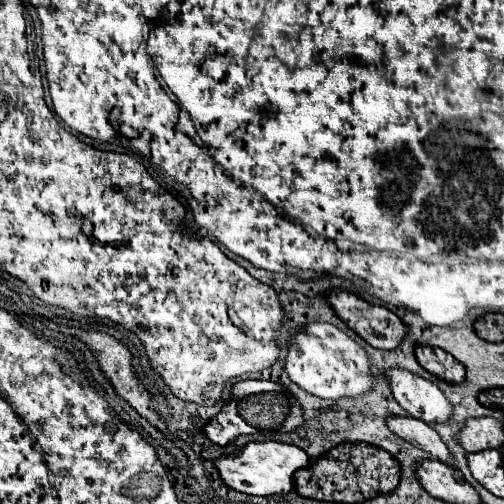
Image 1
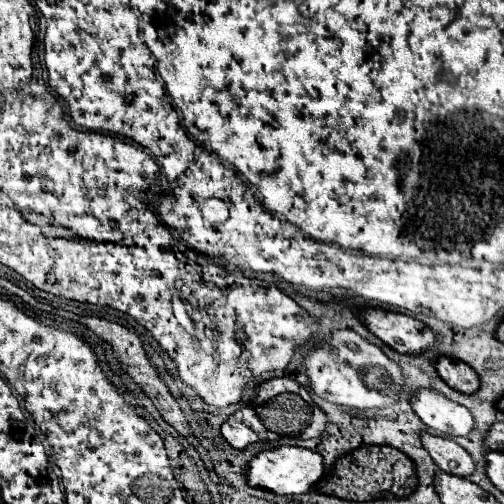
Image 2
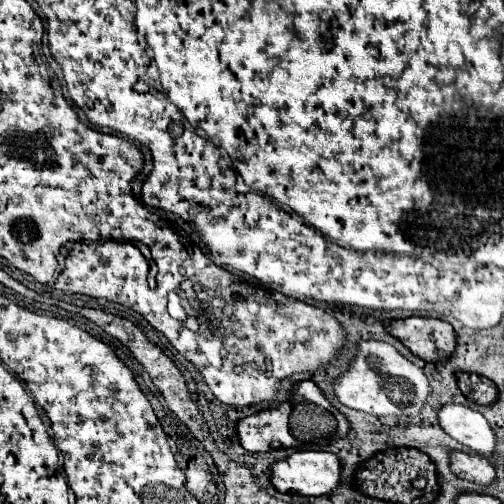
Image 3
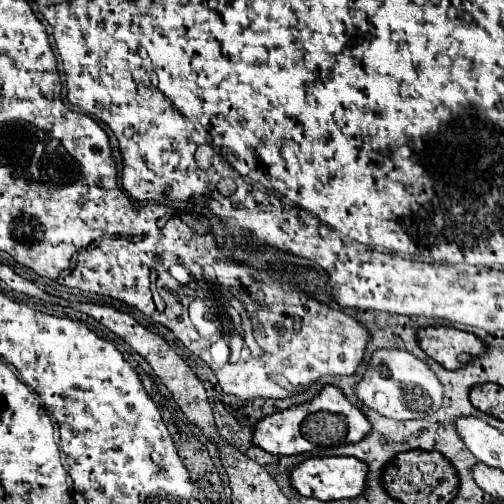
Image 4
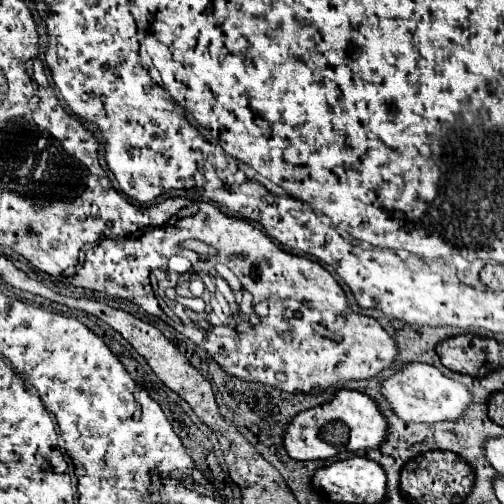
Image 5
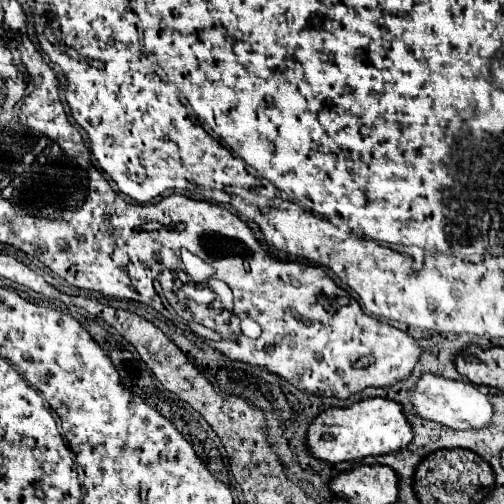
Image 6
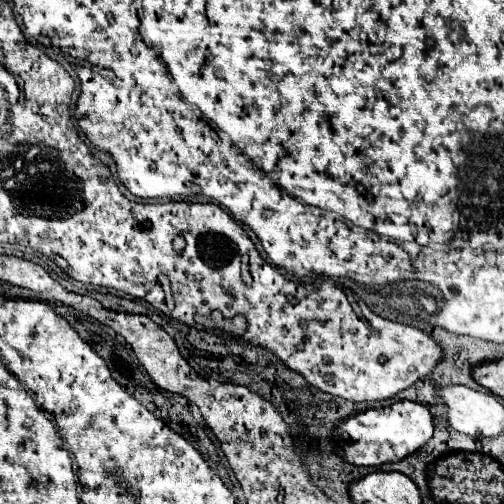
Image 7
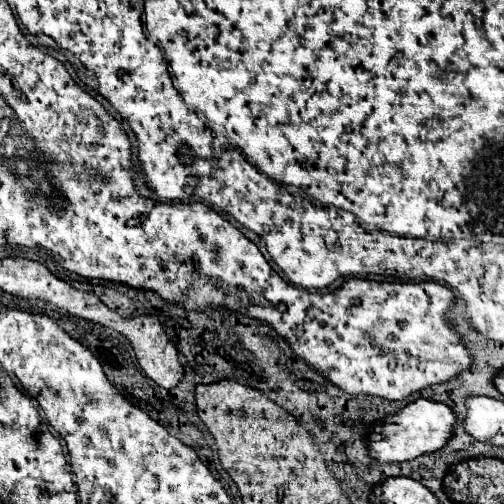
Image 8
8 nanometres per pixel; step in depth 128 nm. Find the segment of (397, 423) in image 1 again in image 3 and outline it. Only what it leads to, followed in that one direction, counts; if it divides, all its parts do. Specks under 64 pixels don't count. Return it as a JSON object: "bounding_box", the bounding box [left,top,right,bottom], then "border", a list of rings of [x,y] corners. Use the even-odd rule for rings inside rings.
{"bounding_box":[450,452,494,484],"border":[[[450,452],[450,470],[468,482],[476,484],[492,484],[494,480],[494,468],[488,462],[488,458],[478,454],[466,454],[466,452]]]}

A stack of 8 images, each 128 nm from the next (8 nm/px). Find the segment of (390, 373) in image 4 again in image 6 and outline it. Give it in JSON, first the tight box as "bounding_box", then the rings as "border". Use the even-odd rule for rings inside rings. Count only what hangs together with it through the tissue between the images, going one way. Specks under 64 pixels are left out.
{"bounding_box":[408,372,492,430],"border":[[[426,372],[418,378],[418,382],[408,392],[412,412],[418,414],[424,420],[434,420],[438,424],[444,424],[452,430],[468,430],[468,428],[482,428],[488,426],[492,420],[492,406],[490,400],[472,384],[466,380],[448,380],[444,376]]]}

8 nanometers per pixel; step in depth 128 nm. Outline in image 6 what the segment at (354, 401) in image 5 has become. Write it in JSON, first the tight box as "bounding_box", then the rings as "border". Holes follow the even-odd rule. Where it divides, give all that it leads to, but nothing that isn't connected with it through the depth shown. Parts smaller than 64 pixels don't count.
{"bounding_box":[306,398,412,462],"border":[[[366,398],[348,408],[328,408],[320,412],[306,432],[308,452],[324,462],[344,462],[396,452],[410,444],[412,426],[402,414],[402,406],[386,398]]]}

